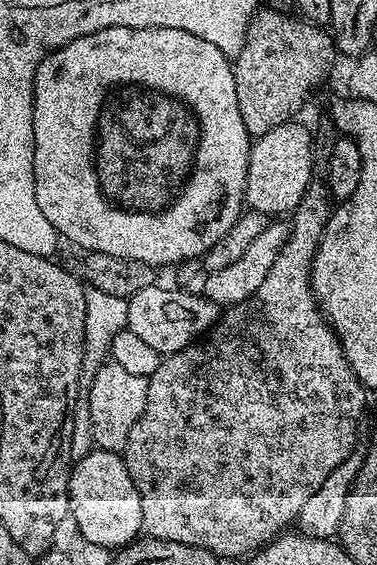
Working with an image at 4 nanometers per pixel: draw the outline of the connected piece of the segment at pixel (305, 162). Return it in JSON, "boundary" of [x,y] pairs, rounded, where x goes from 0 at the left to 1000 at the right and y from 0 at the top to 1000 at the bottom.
{"boundary":[[[790,216],[727,223],[666,257],[660,301],[650,322],[645,352],[653,366],[714,386],[740,386],[748,375],[780,377],[820,329],[833,297],[841,294],[830,241],[822,241]]]}

